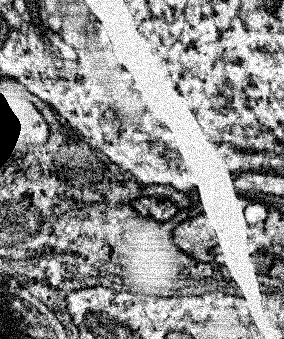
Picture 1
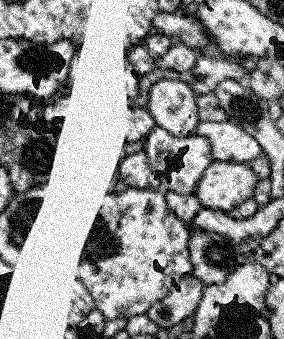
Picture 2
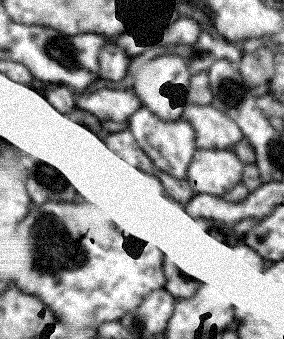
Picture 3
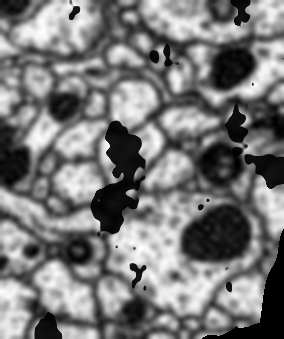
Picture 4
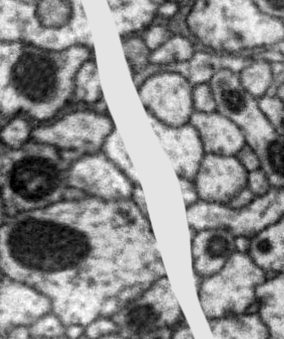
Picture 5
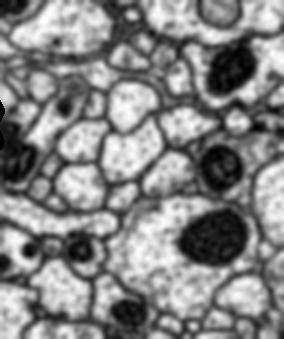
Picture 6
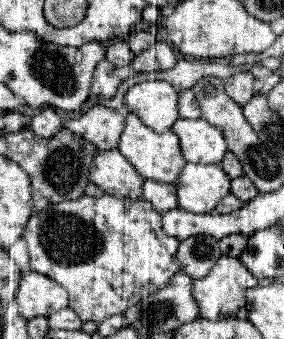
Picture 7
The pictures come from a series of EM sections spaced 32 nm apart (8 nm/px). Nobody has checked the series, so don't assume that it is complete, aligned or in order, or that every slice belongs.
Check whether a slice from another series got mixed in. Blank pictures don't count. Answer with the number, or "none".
1

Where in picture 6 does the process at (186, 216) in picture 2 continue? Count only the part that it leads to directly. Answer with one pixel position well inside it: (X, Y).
(121, 198)

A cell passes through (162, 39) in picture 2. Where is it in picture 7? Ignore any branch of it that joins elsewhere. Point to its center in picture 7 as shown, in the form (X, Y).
(137, 42)

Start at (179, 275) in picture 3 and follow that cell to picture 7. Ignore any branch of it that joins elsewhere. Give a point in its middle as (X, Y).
(197, 255)

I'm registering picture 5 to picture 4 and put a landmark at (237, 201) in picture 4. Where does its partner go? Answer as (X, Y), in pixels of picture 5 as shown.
(17, 212)

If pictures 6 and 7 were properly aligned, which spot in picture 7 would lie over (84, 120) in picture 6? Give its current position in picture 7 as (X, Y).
(199, 120)

